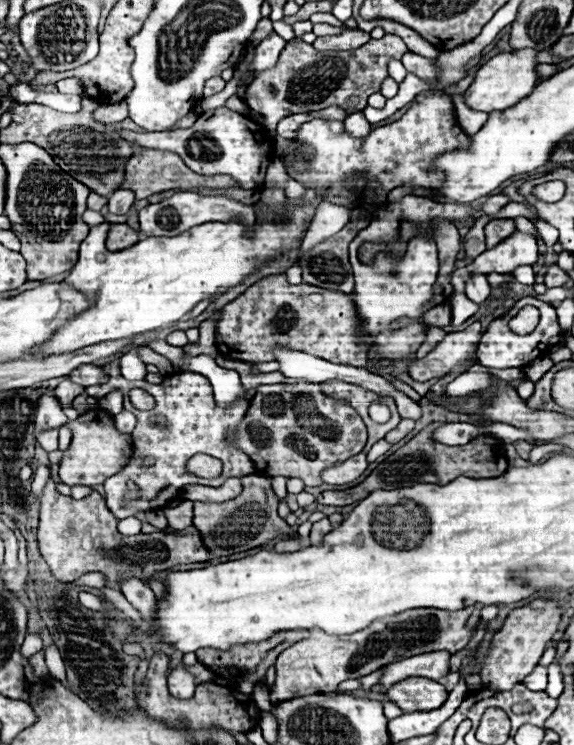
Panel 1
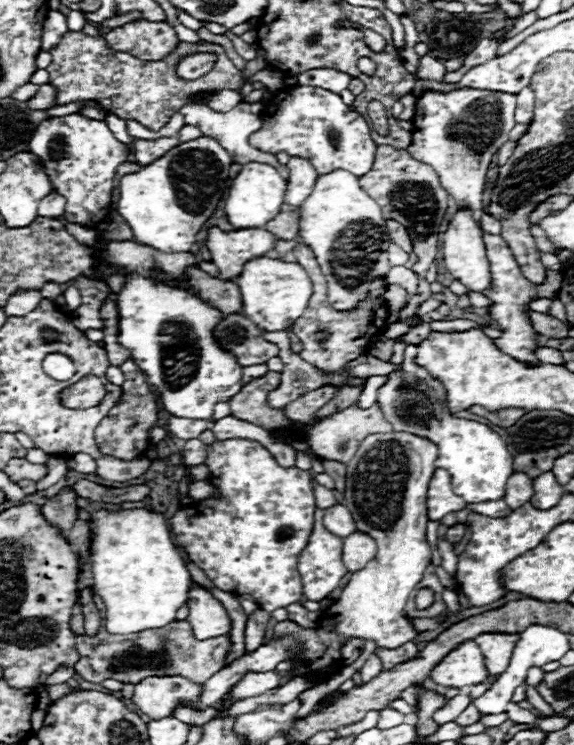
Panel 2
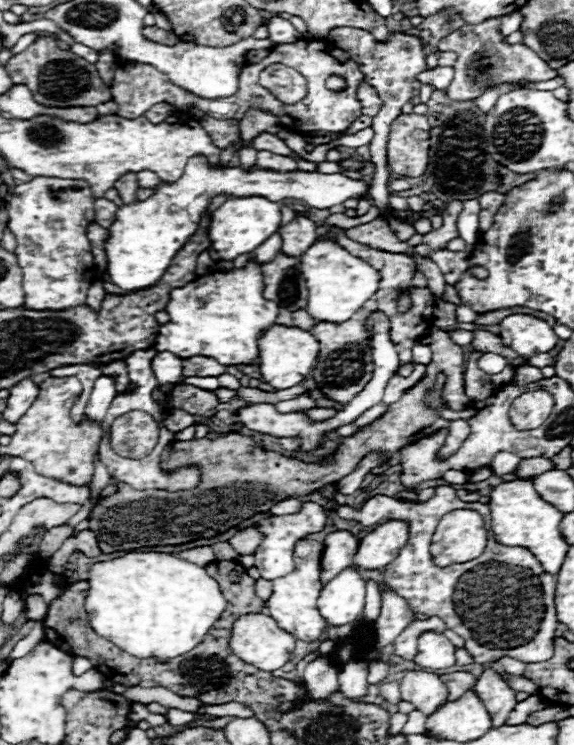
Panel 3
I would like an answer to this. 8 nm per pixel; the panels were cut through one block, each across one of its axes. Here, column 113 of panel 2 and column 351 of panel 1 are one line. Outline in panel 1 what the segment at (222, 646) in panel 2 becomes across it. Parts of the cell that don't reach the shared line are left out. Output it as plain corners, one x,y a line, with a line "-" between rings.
472,604
462,612
442,612
438,608
414,608
374,620
364,630
358,630
348,636
330,636
320,628
312,628
308,638
286,648
276,658
278,660
276,680
270,690
270,704
276,706
278,702
292,700
296,696
336,692
338,684
344,680
368,676
386,664
416,654
436,650
448,650
456,654
470,642
470,636
480,622
480,608
482,604

